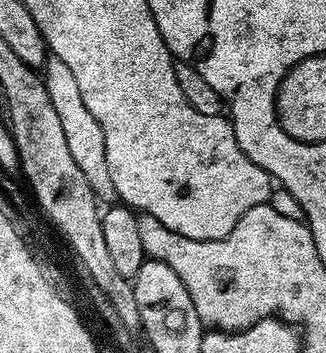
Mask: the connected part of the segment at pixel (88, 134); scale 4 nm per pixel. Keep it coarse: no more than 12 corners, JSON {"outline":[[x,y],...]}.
{"outline":[[44,61],[46,94],[66,143],[97,198],[115,197],[106,134],[73,72]]}

